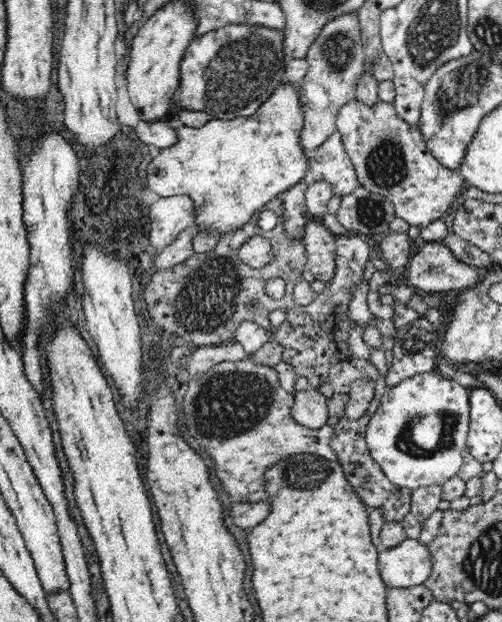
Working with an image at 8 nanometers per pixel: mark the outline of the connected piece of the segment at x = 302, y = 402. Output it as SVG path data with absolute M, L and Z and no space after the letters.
M319 390L295 391L291 414L304 428L325 430L329 418L327 399Z

